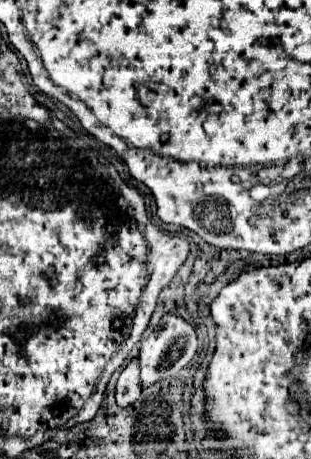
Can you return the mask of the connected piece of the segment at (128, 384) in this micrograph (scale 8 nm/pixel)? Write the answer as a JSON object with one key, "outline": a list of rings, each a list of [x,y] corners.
{"outline":[[[134,357],[120,373],[116,383],[116,403],[120,407],[132,405],[140,397],[140,361]]]}

